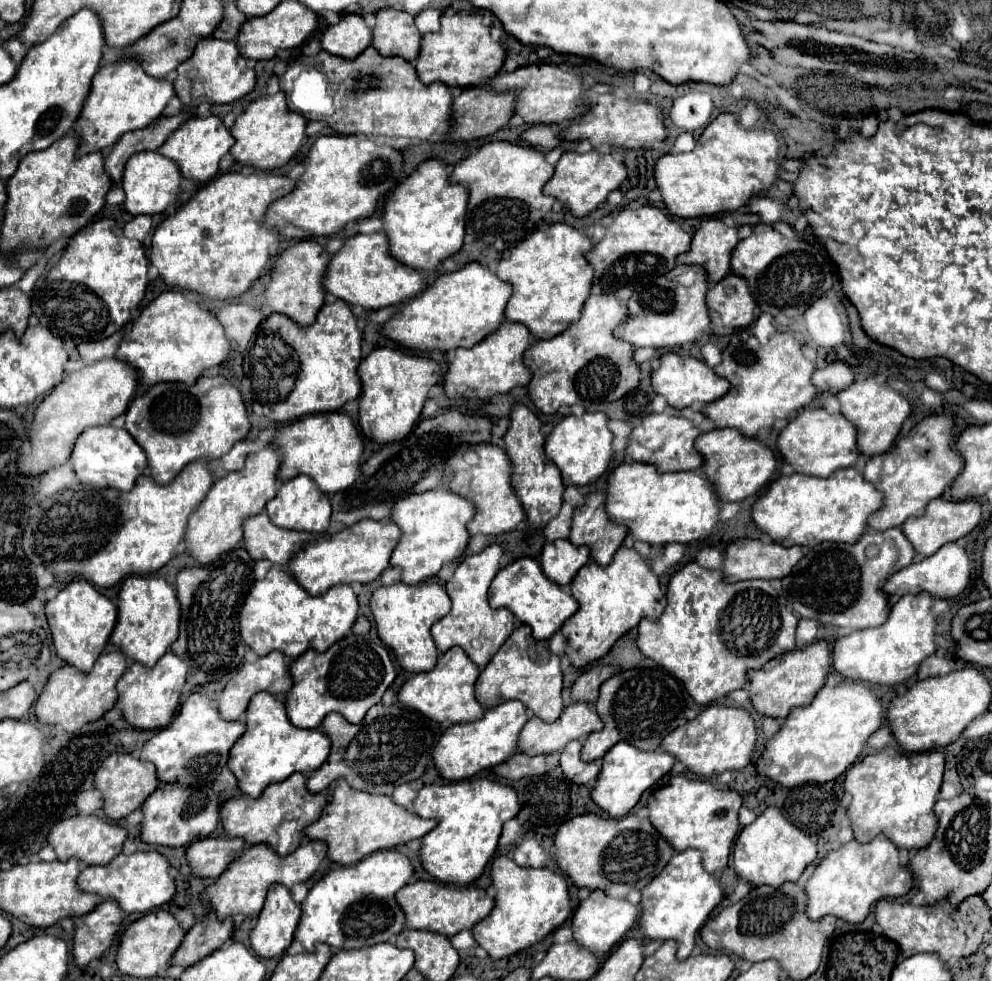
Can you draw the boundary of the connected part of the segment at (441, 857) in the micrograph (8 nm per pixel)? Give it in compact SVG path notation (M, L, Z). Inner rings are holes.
M469 778L423 786L413 802L413 812L419 818L437 820L437 826L421 838L419 860L423 870L443 884L467 886L481 876L485 864L495 854L503 822L519 812L519 800L511 786L487 778Z

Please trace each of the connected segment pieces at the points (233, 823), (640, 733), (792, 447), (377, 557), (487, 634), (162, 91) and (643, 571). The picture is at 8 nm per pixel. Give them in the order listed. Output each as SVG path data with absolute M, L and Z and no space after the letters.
M291 774L287 780L267 786L259 798L235 796L235 798L225 800L221 804L221 816L219 816L225 836L243 838L245 846L267 844L267 846L275 848L281 856L293 852L299 846L299 842L303 840L301 830L319 818L319 814L327 802L327 798L323 794L307 792L305 782L307 782L307 778L303 774Z
M635 668L613 674L599 690L597 714L605 726L603 730L587 736L581 750L581 758L585 762L601 760L617 742L629 742L639 750L653 752L667 734L687 722L683 690L679 682L663 668Z
M823 408L801 410L797 418L781 430L777 438L777 450L795 472L827 478L827 474L833 474L837 468L847 468L857 462L857 430L843 414L827 414Z
M359 520L335 534L323 534L323 538L319 538L319 542L311 542L311 546L303 546L303 550L291 558L287 570L311 596L319 596L337 584L373 582L389 566L391 552L399 538L401 530L391 522L383 524L375 520Z
M489 544L479 554L465 556L465 560L457 566L451 582L445 584L445 590L451 598L451 612L433 624L433 640L437 650L445 652L453 646L459 646L481 670L489 664L489 660L495 656L495 652L515 628L515 616L505 608L493 610L487 600L489 584L493 576L501 570L501 556L503 550L497 544Z
M119 60L113 64L105 64L97 70L91 82L91 94L83 104L83 114L79 114L79 122L75 122L77 136L77 154L105 152L111 148L125 132L139 130L157 120L173 96L173 84L169 80L157 80L141 70L137 60Z
M621 546L607 566L589 562L571 582L571 596L579 602L579 610L563 624L561 634L567 640L565 654L575 668L585 668L589 662L603 658L611 646L641 618L659 618L667 606L665 594L659 588L657 576L633 548Z

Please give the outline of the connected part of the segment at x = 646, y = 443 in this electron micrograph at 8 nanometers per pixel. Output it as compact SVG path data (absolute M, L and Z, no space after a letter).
M661 412L661 414L647 414L639 426L633 428L633 432L629 434L629 442L625 448L625 454L631 460L643 462L643 464L651 464L655 466L659 472L679 472L679 470L697 470L703 462L701 454L695 450L693 442L695 438L701 434L699 430L699 422L703 420L701 412L687 412L687 418L677 416L673 412Z

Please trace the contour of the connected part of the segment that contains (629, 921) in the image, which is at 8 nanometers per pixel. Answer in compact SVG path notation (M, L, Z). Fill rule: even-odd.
M595 890L589 894L587 900L583 900L579 904L579 908L575 910L573 918L571 918L571 930L573 930L573 940L595 952L595 954L605 954L609 952L609 948L613 948L623 934L637 922L639 918L639 908L629 904L627 900L619 900L619 898L611 898L607 894L603 894L601 890Z

